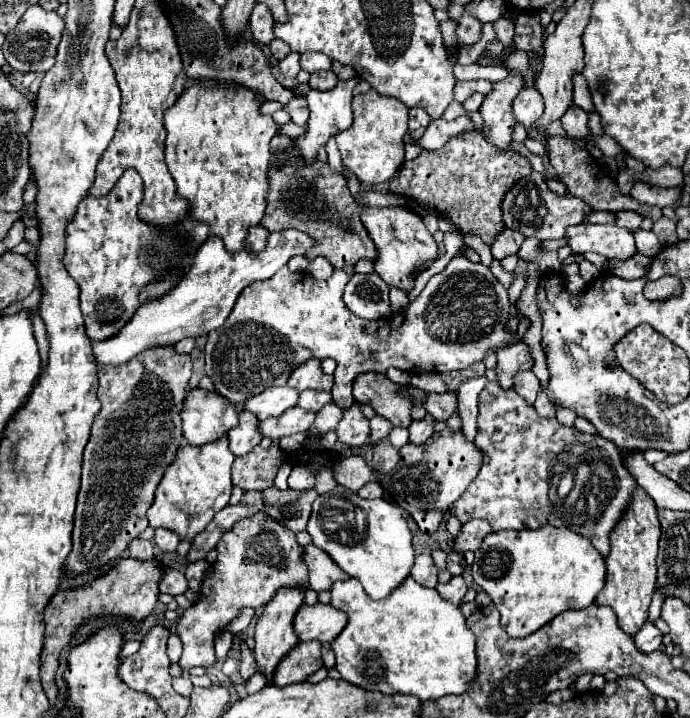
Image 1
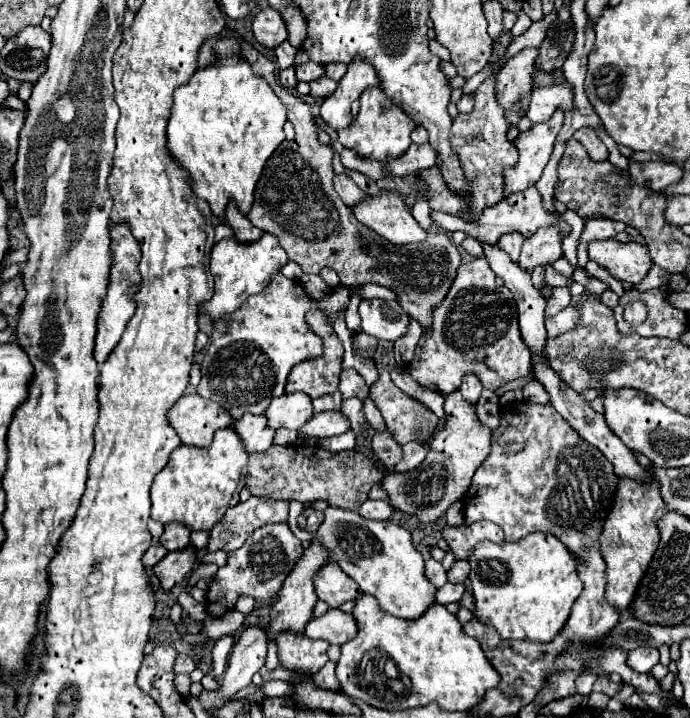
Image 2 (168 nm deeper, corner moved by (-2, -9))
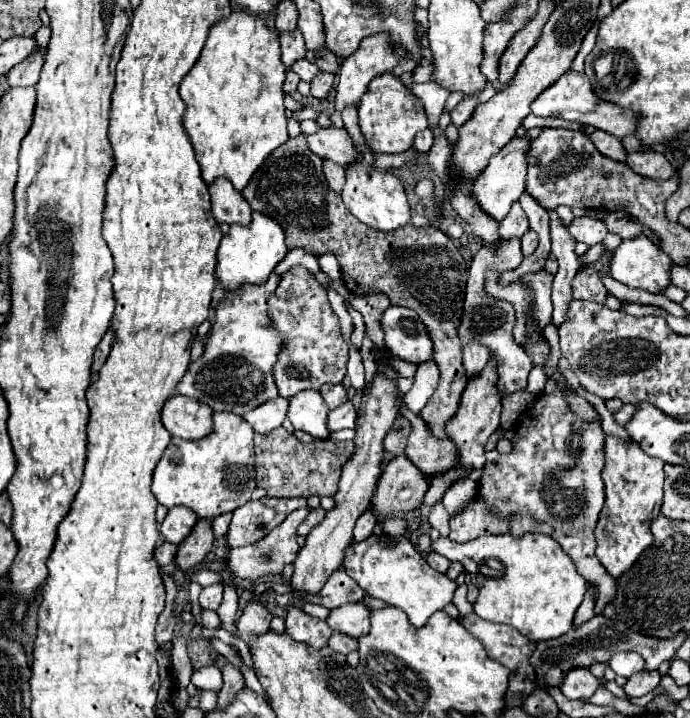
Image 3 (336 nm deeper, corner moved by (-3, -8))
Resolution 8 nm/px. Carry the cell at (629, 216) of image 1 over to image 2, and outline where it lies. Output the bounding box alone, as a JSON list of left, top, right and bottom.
[578,219,626,267]

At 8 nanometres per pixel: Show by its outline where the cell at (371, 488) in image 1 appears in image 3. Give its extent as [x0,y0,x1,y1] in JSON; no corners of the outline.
[355,506,377,540]

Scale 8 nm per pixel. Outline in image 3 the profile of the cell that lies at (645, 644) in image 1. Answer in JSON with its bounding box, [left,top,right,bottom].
[609,652,645,678]

